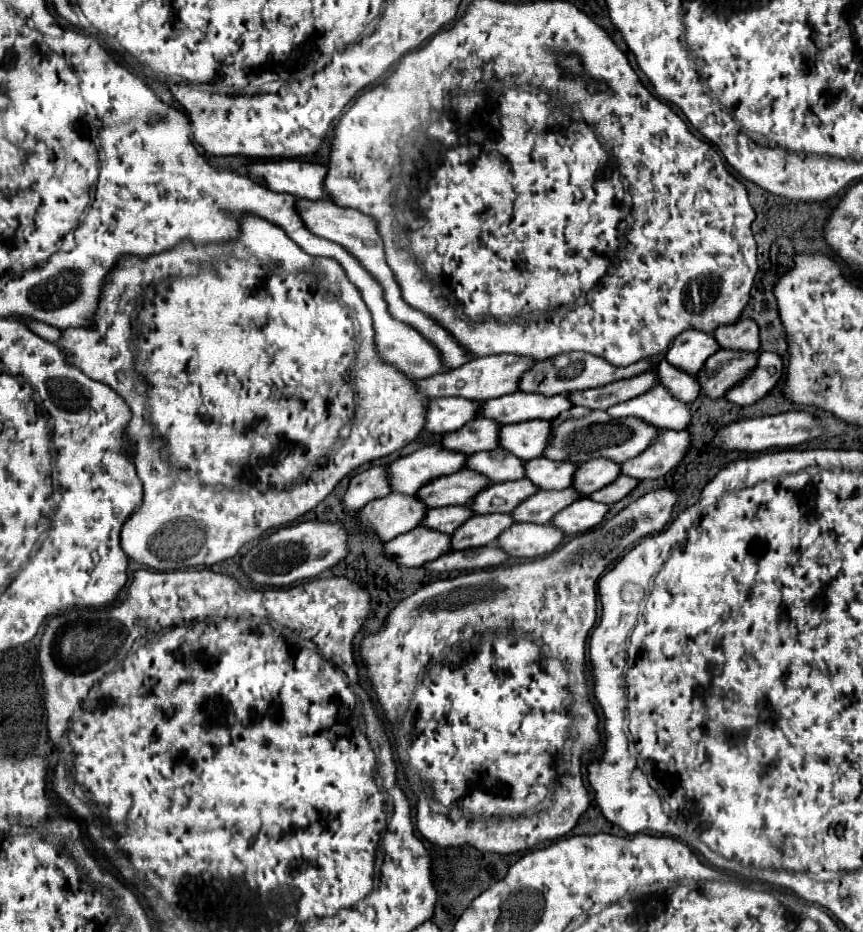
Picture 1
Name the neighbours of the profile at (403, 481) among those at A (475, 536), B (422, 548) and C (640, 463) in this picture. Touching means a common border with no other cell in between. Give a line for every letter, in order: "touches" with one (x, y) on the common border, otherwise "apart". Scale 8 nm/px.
A: apart
B: apart
C: apart

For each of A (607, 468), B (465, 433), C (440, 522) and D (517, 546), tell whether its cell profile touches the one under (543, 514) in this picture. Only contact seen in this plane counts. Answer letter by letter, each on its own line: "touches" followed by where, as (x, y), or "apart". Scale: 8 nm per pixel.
A: touches (578, 491)
B: apart
C: apart
D: touches (533, 522)

